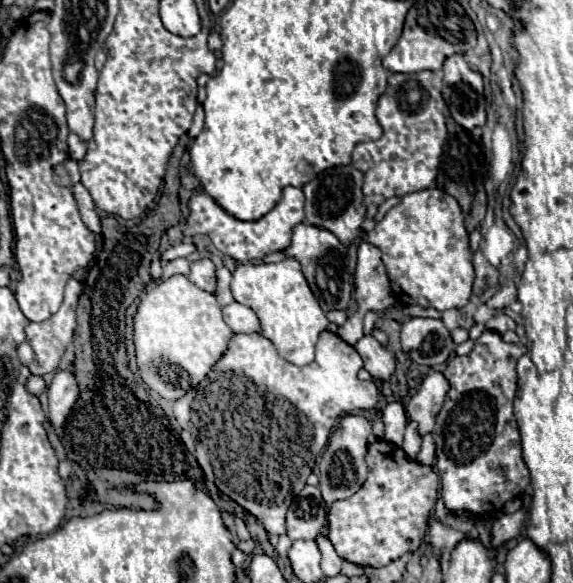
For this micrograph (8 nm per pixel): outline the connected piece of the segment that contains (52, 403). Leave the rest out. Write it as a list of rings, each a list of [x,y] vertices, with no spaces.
[[[57,370],[49,388],[47,388],[47,396],[49,396],[49,420],[53,424],[53,428],[61,426],[69,412],[73,410],[73,404],[77,402],[77,380],[73,376],[73,372],[69,370]]]

